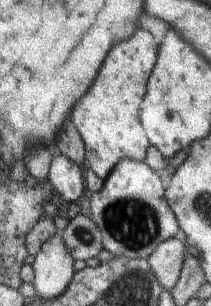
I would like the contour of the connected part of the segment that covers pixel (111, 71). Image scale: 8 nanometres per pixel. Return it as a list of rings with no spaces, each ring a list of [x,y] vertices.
[[[138,29],[126,42],[116,44],[109,52],[93,86],[71,112],[70,120],[76,125],[85,142],[86,167],[104,180],[110,176],[122,159],[144,160],[148,139],[140,126],[140,98],[144,98],[144,84],[154,66],[156,44],[148,31]]]

